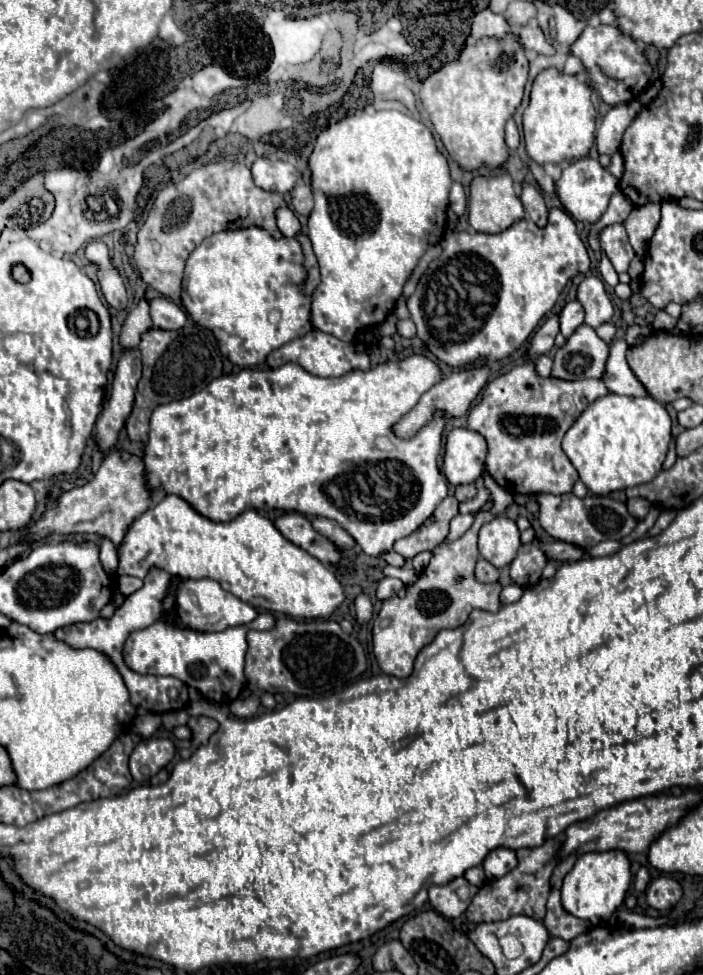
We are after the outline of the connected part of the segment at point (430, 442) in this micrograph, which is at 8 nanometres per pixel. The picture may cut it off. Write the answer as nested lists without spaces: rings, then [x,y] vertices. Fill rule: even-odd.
[[[412,354],[408,358],[402,358],[398,362],[382,362],[376,364],[374,368],[368,370],[350,370],[344,376],[338,378],[320,378],[320,376],[312,376],[310,372],[306,372],[300,364],[284,364],[280,368],[248,368],[242,370],[238,374],[230,374],[230,376],[220,376],[216,380],[212,380],[204,390],[196,392],[190,398],[184,398],[180,402],[170,402],[170,404],[162,404],[160,408],[156,408],[152,412],[150,418],[150,440],[146,444],[146,452],[144,452],[144,464],[148,470],[148,488],[154,492],[154,498],[164,494],[178,494],[182,496],[194,510],[198,510],[202,516],[214,520],[214,522],[228,522],[234,520],[240,512],[244,512],[250,504],[256,510],[284,510],[284,512],[300,512],[306,516],[324,516],[330,518],[334,522],[338,522],[356,542],[358,546],[370,554],[370,556],[378,556],[384,558],[390,566],[404,566],[404,558],[396,552],[392,552],[392,544],[400,538],[410,536],[414,530],[418,530],[424,520],[428,516],[434,514],[436,506],[446,498],[448,494],[448,484],[446,478],[442,476],[440,468],[438,468],[438,456],[442,450],[442,432],[444,432],[444,412],[436,412],[434,418],[422,426],[418,430],[416,436],[404,440],[398,438],[392,430],[392,426],[396,422],[400,422],[400,418],[404,414],[408,414],[416,402],[420,400],[420,396],[424,392],[428,392],[434,384],[438,384],[442,380],[442,370],[438,368],[438,364],[426,356],[420,354]]]

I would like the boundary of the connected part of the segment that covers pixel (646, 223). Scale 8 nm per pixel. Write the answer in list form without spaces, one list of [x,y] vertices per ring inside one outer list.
[[[654,202],[636,206],[630,212],[630,216],[624,220],[624,228],[630,236],[630,244],[638,256],[644,256],[648,240],[652,238],[658,222],[660,222],[660,204]]]

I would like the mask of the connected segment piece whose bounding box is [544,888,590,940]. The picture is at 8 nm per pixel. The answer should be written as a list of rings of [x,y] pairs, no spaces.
[[[554,888],[548,898],[548,912],[544,918],[544,926],[548,928],[550,936],[558,936],[562,940],[572,940],[580,932],[586,932],[590,928],[590,922],[566,912],[560,904],[560,890]]]

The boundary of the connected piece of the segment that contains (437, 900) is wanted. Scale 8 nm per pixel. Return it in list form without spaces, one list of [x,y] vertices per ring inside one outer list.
[[[456,878],[450,884],[444,886],[432,886],[430,888],[430,904],[448,918],[458,918],[464,914],[464,910],[468,908],[470,900],[458,900],[456,896],[456,888],[464,886],[466,878]]]

